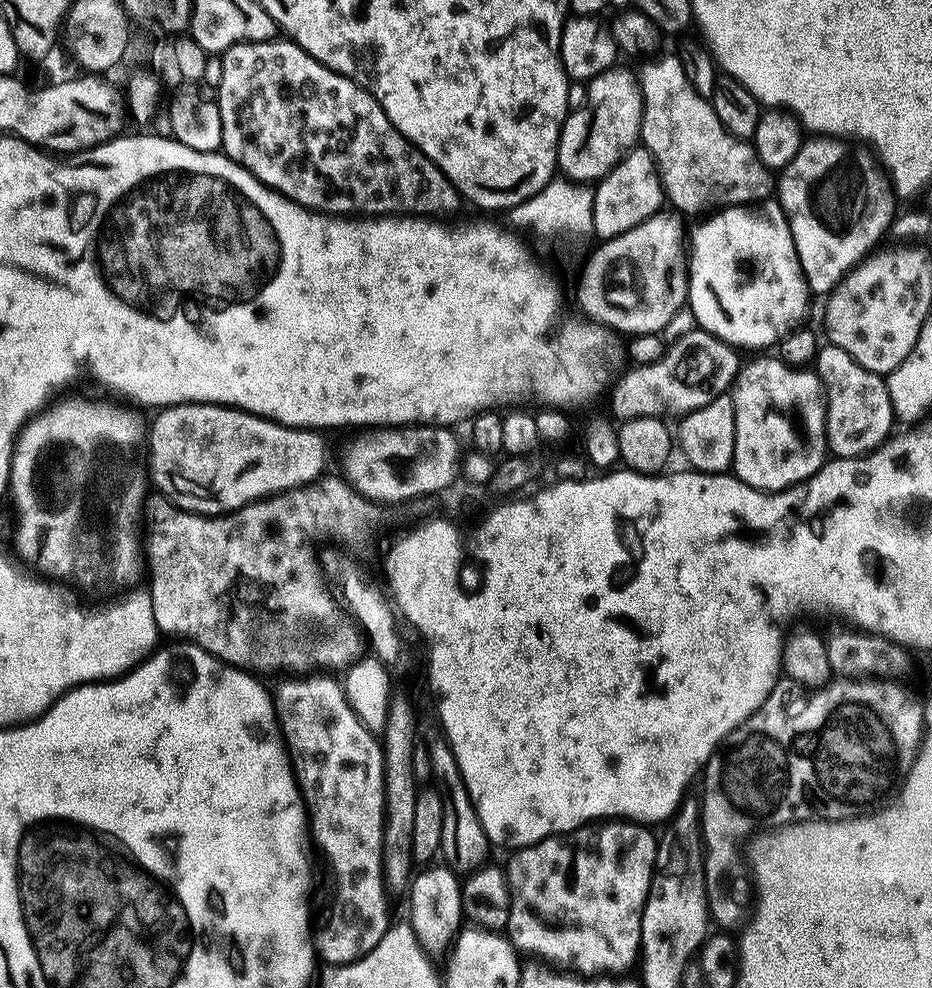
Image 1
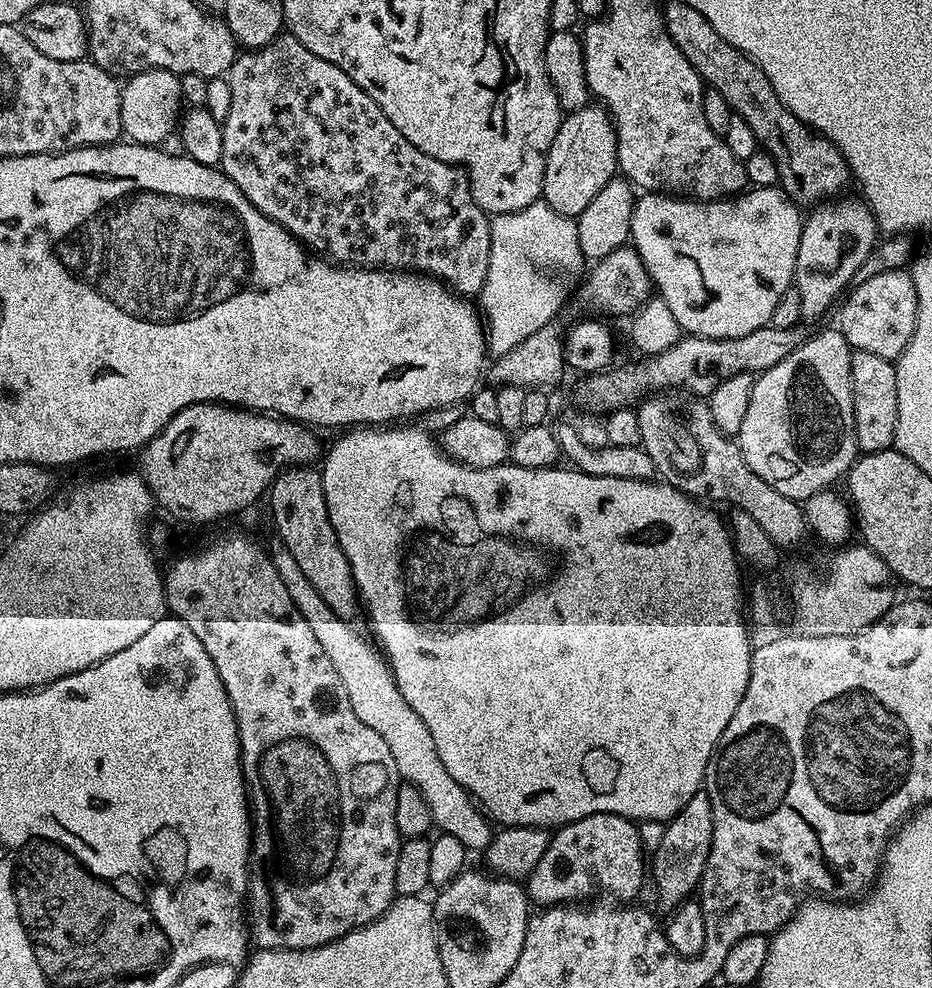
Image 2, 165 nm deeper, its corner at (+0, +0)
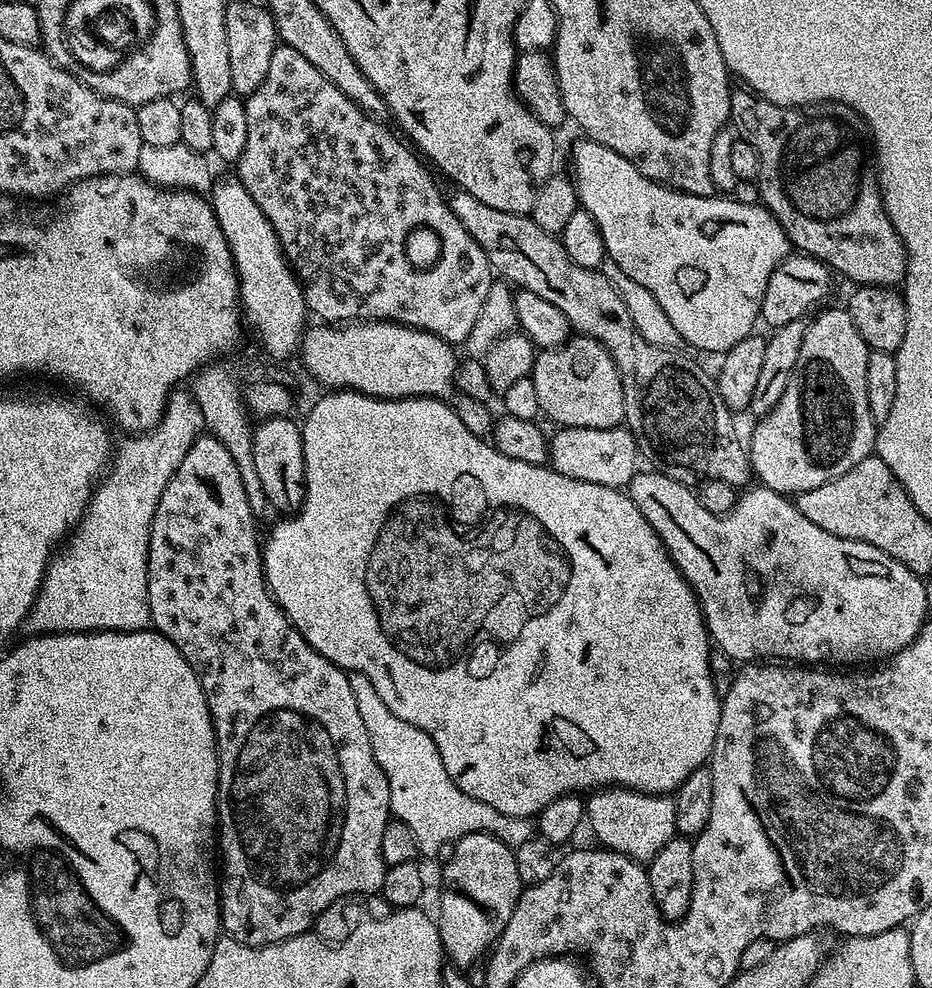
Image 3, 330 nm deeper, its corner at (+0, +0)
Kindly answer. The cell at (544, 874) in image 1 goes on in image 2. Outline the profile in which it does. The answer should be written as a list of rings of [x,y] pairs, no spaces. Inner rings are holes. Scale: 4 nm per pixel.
[[[590,814],[578,822],[565,824],[551,833],[546,854],[538,858],[538,866],[526,877],[528,899],[536,906],[555,906],[569,902],[584,902],[595,894],[599,888],[605,888],[609,897],[620,902],[635,901],[640,887],[646,884],[646,849],[640,841],[639,827],[625,816],[618,814]]]

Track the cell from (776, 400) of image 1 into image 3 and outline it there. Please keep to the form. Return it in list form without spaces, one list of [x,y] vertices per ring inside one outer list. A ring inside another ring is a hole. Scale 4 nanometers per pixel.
[[[843,307],[828,308],[816,321],[813,319],[809,323],[806,338],[802,338],[802,350],[798,350],[796,369],[788,377],[788,385],[782,398],[778,398],[778,406],[774,406],[774,410],[770,410],[770,414],[759,421],[760,468],[758,464],[758,480],[760,476],[759,483],[763,487],[772,488],[776,492],[785,494],[799,494],[806,490],[814,490],[814,486],[822,486],[826,482],[838,478],[838,474],[846,474],[846,470],[850,470],[850,466],[858,466],[858,462],[862,462],[862,458],[873,455],[878,422],[870,414],[870,402],[866,402],[866,362],[869,351],[868,343],[862,338],[862,334],[858,334],[858,326],[854,326],[854,318],[850,318],[850,314]]]

